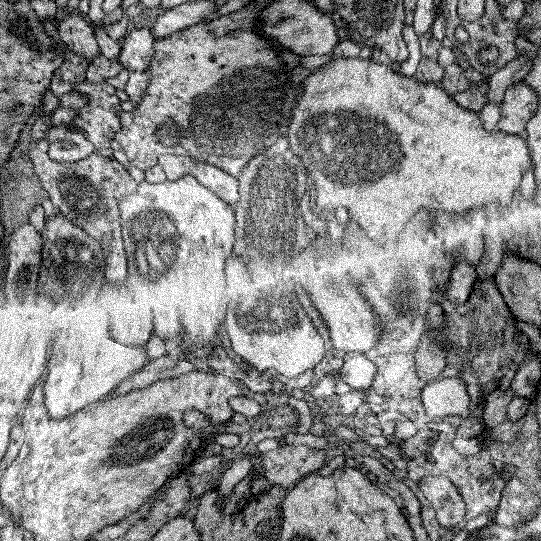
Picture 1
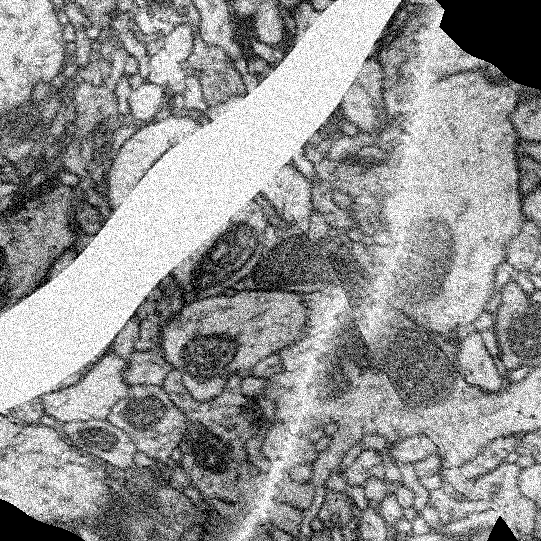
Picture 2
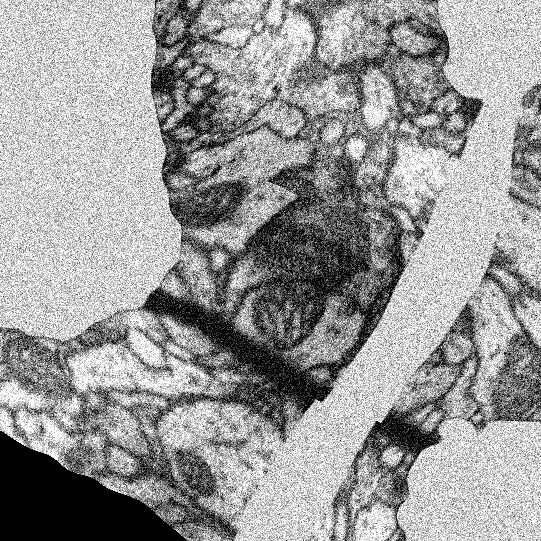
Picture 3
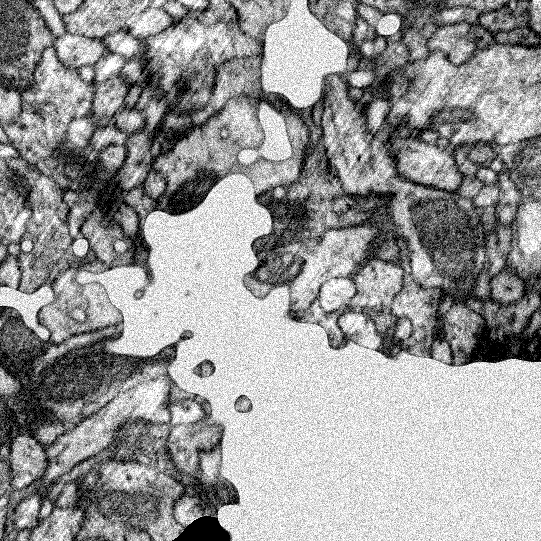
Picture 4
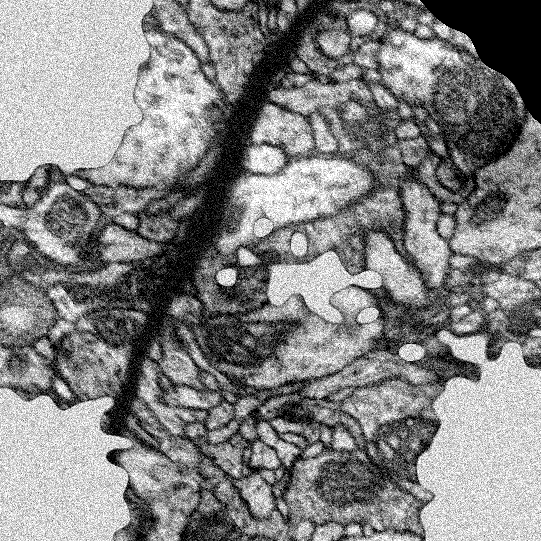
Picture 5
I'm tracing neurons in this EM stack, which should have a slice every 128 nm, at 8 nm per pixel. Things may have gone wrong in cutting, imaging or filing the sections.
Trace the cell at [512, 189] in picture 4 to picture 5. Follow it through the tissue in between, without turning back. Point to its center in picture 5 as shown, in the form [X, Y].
[436, 143]

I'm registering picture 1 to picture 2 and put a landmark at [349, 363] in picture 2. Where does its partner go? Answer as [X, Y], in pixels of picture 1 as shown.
[193, 121]

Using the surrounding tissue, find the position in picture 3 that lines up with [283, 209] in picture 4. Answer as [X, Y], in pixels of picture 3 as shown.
[339, 228]

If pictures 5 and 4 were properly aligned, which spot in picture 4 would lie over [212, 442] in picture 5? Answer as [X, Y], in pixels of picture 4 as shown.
[94, 147]

